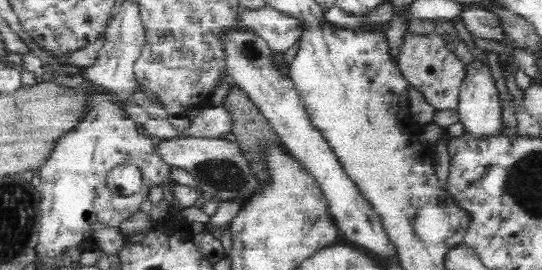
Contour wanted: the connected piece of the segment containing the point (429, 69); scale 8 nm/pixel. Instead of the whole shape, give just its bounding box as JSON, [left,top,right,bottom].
[397,32,465,110]

